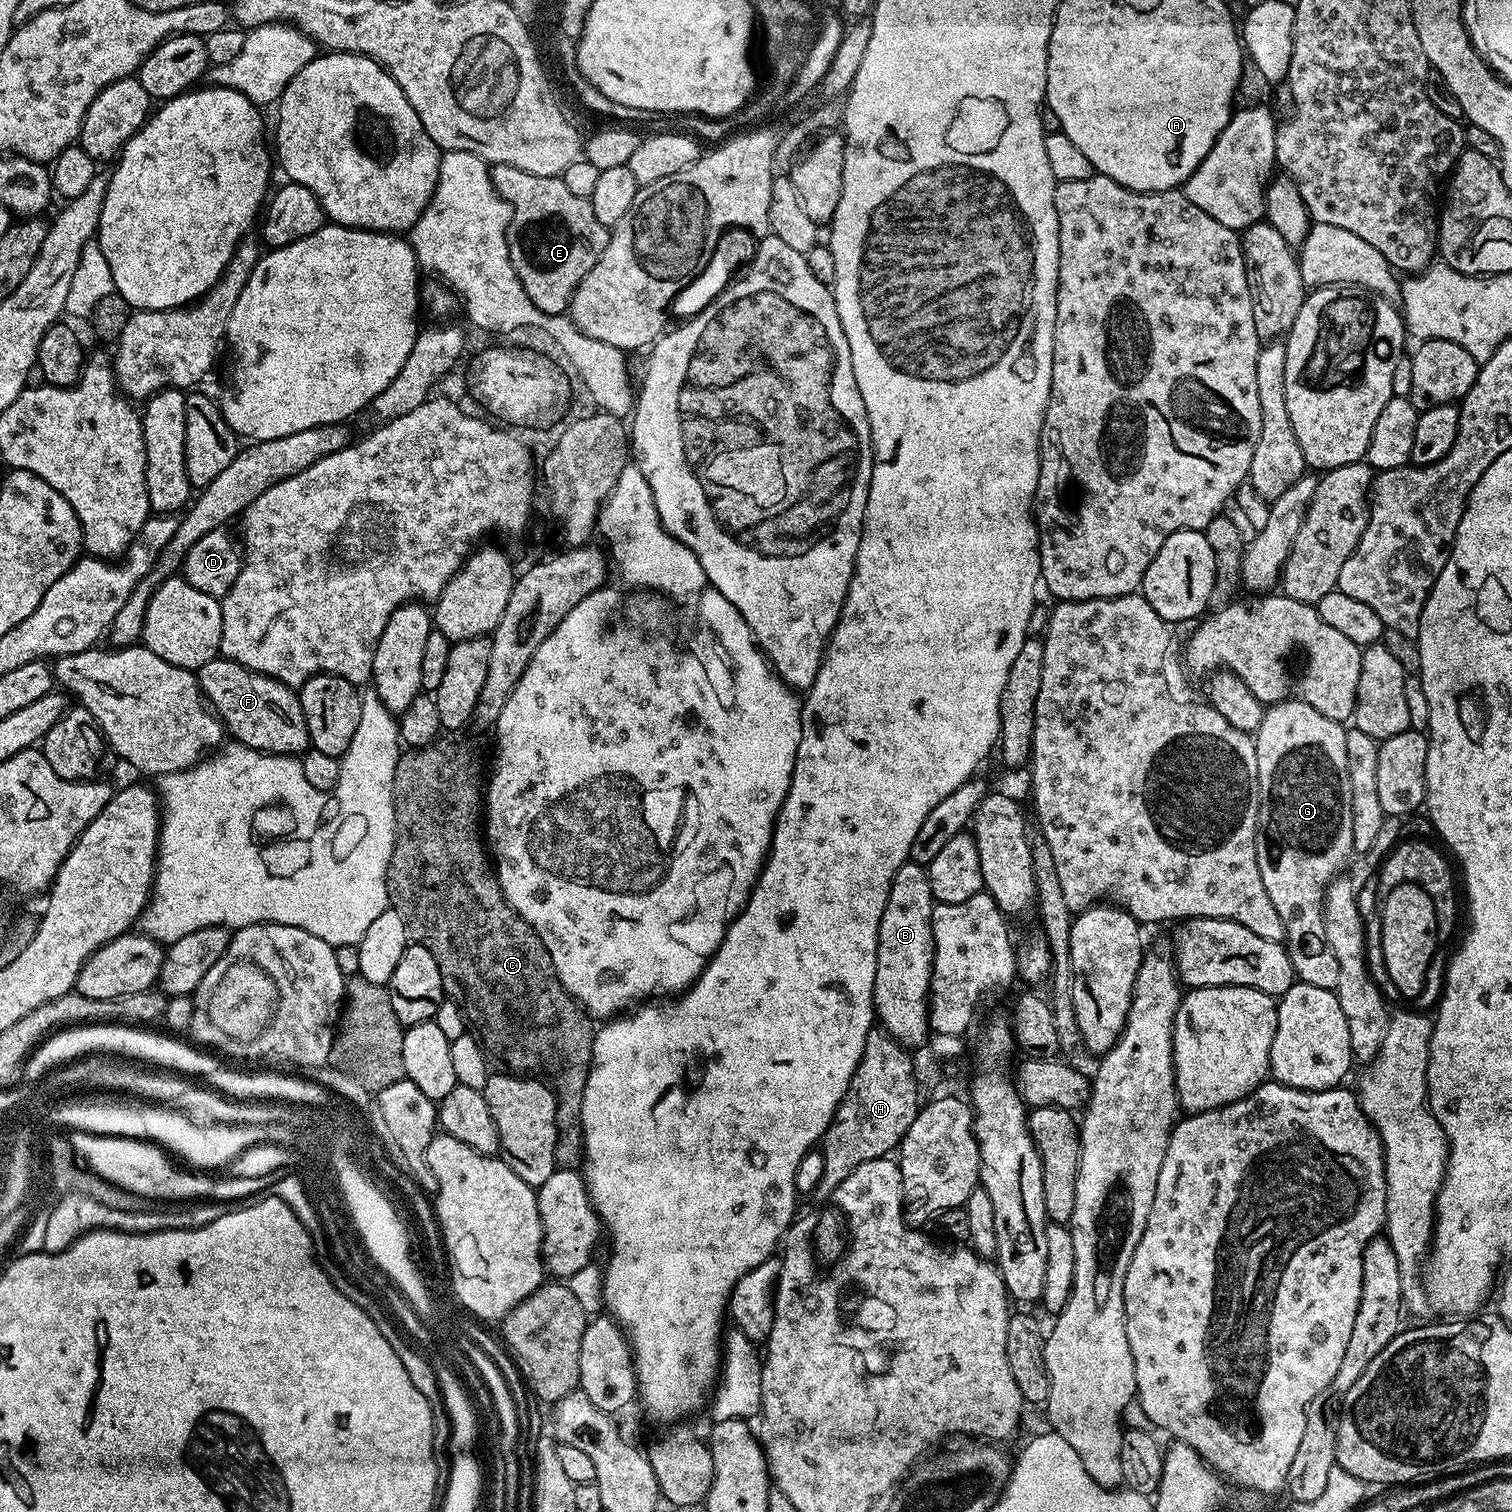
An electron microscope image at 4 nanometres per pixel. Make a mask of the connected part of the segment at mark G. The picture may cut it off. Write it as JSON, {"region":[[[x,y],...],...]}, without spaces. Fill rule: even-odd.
{"region":[[[1280,700],[1276,704],[1265,707],[1264,717],[1254,734],[1256,741],[1256,757],[1258,758],[1258,822],[1256,823],[1256,861],[1258,862],[1258,874],[1262,874],[1262,886],[1266,886],[1266,894],[1270,894],[1270,902],[1274,902],[1274,910],[1278,910],[1278,918],[1284,923],[1283,943],[1288,949],[1288,957],[1296,971],[1297,981],[1310,986],[1322,986],[1335,990],[1338,986],[1338,958],[1328,949],[1328,943],[1324,937],[1322,926],[1322,910],[1324,909],[1324,890],[1332,877],[1337,875],[1345,867],[1344,864],[1351,856],[1354,856],[1352,843],[1354,832],[1352,830],[1352,807],[1350,806],[1350,770],[1346,758],[1346,728],[1339,720],[1326,718],[1326,714],[1318,714],[1314,706],[1297,700]]]}

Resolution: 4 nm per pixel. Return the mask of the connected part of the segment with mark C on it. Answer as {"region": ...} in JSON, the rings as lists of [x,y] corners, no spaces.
{"region":[[[433,742],[425,748],[408,748],[401,751],[398,766],[394,770],[394,790],[392,791],[392,805],[396,815],[396,845],[388,863],[388,903],[395,908],[408,927],[409,937],[415,943],[426,946],[430,954],[434,954],[434,962],[442,970],[442,986],[447,999],[459,1004],[464,1011],[467,1027],[471,1029],[489,1061],[500,1063],[499,1067],[509,1074],[525,1078],[539,1078],[556,1094],[556,1125],[560,1127],[560,1138],[556,1141],[557,1168],[575,1169],[582,1160],[582,1144],[574,1135],[578,1128],[580,1111],[582,1110],[582,1094],[586,1090],[586,1078],[590,1074],[592,1061],[592,1037],[594,1035],[594,1020],[583,1008],[577,1004],[562,986],[558,974],[550,962],[550,954],[536,931],[524,918],[504,900],[500,883],[496,881],[493,865],[490,863],[490,853],[486,847],[485,837],[482,835],[482,776],[480,780],[480,760],[464,744],[440,744]]]}

